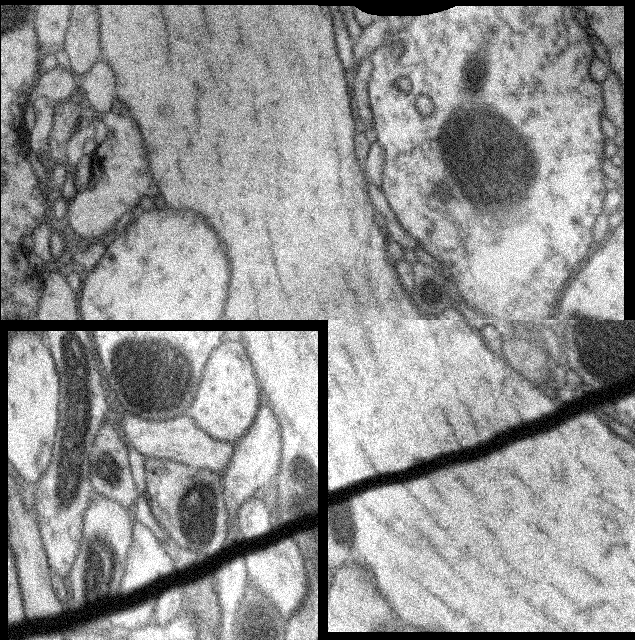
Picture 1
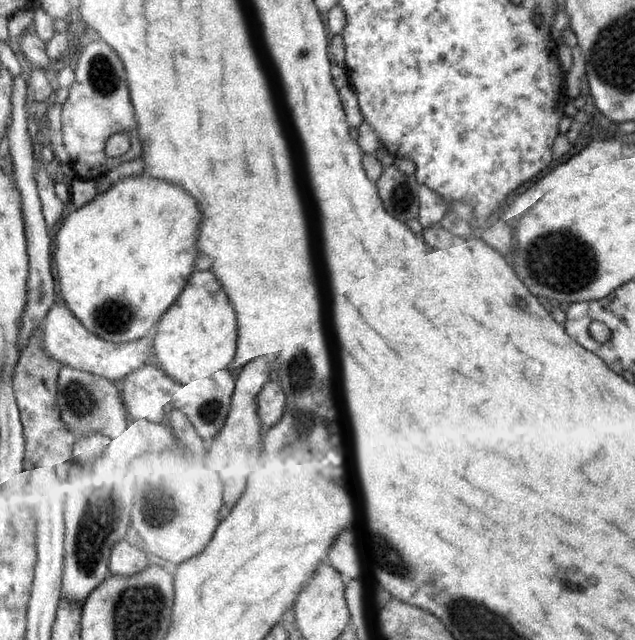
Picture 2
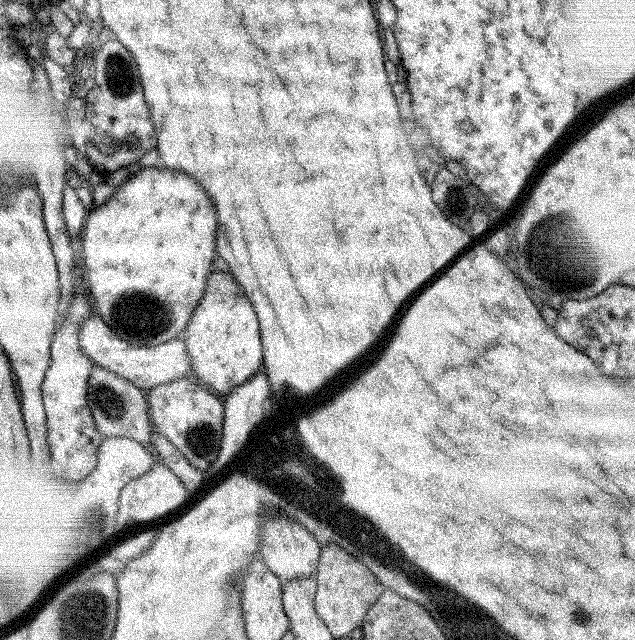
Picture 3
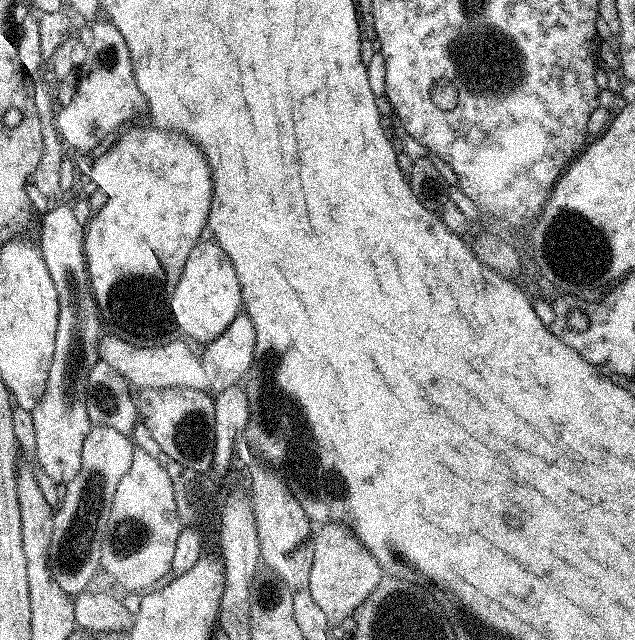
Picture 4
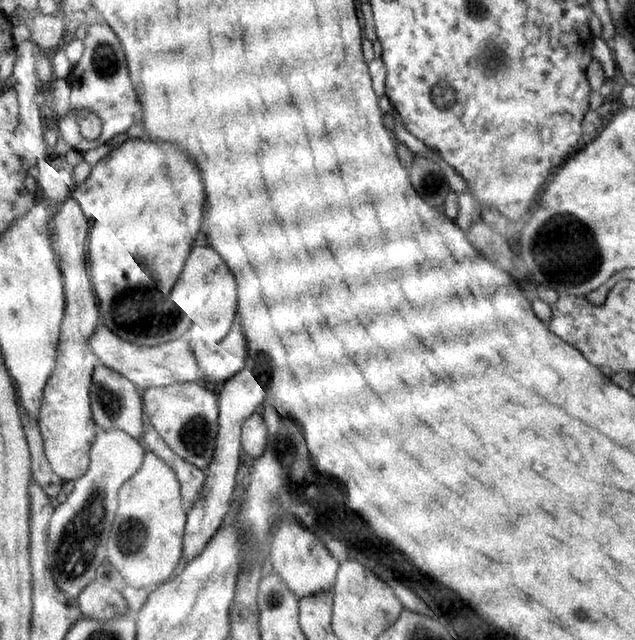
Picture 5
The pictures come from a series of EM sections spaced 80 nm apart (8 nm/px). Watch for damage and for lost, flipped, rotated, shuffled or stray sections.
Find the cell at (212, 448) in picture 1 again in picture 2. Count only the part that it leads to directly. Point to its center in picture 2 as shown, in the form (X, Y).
(68, 340)

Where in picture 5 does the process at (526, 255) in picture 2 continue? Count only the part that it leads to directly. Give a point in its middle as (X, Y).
(609, 209)

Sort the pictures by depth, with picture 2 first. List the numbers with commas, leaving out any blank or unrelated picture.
2, 3, 5, 4, 1

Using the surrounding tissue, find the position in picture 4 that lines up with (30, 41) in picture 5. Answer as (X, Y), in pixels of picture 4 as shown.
(34, 40)

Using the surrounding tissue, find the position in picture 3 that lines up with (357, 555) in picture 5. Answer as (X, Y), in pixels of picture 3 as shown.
(334, 529)

